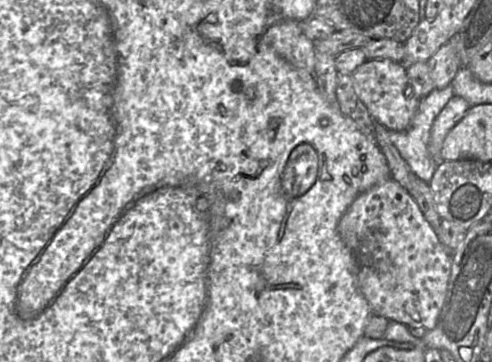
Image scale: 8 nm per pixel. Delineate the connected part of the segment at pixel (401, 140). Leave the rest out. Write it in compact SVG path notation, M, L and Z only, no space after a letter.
M452 85L442 89L434 89L421 99L418 110L410 125L402 131L388 131L391 142L411 170L420 179L429 183L438 166L429 153L429 140L432 124L454 96Z

